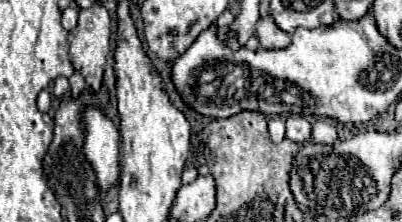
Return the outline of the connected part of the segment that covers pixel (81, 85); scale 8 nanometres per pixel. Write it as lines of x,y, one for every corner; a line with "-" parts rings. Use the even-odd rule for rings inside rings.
75,72
71,78
69,78
69,84
71,84
71,96
73,98
79,98
85,90
87,90
87,84
83,80
83,76
79,72

